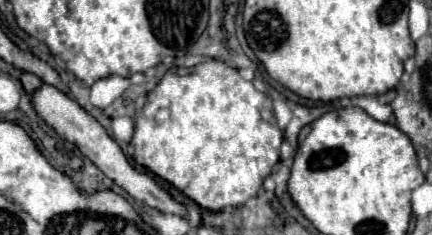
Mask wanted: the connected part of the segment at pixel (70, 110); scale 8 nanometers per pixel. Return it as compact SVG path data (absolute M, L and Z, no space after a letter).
M42 85L34 95L32 95L32 103L34 103L34 109L38 111L38 115L50 125L56 129L58 135L62 135L66 141L74 143L82 155L86 155L104 175L108 175L118 187L122 187L130 197L134 199L140 199L144 205L148 207L154 207L162 213L168 213L168 215L178 215L178 217L188 217L188 207L180 201L176 201L162 185L158 185L148 173L140 173L136 171L130 161L126 159L126 155L122 153L122 149L118 147L118 143L114 139L108 137L108 133L104 131L104 127L92 117L88 115L74 99L66 97L64 93L60 93L56 87L52 85Z

